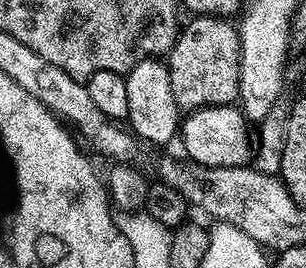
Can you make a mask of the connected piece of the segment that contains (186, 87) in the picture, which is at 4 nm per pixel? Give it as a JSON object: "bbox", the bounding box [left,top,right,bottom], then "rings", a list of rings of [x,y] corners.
{"bbox":[167,16,241,113],"rings":[[[220,16],[192,17],[189,25],[182,27],[177,33],[177,41],[167,53],[167,67],[171,78],[171,94],[175,94],[175,102],[182,113],[197,112],[200,108],[223,108],[232,105],[240,97],[241,81],[241,34],[236,27],[229,25],[228,19]]]}

